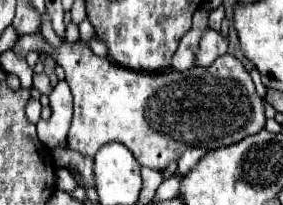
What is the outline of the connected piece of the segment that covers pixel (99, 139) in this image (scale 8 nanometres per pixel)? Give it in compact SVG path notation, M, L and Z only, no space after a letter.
M42 33L24 35L16 41L16 55L28 51L48 53L64 67L74 95L68 145L88 157L94 157L102 145L118 141L128 147L140 165L166 169L170 161L178 161L190 147L216 149L232 145L262 131L266 123L264 101L256 93L252 77L232 55L218 57L210 67L140 73L120 67L108 57L94 55L82 41L64 41L60 47L52 47Z

